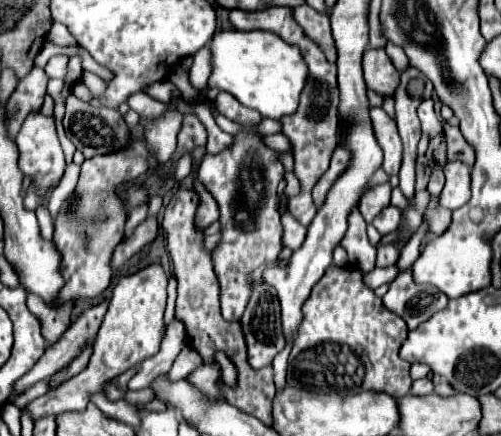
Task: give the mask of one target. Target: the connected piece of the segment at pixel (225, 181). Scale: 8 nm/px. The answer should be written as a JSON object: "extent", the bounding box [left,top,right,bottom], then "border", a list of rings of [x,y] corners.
{"extent":[199,133,283,321],"border":[[[241,133],[237,137],[237,143],[231,145],[231,149],[225,149],[219,155],[207,155],[199,167],[199,181],[203,187],[217,199],[221,209],[221,233],[223,239],[219,247],[213,251],[215,259],[215,273],[221,283],[221,313],[227,321],[239,321],[243,315],[243,309],[247,307],[251,287],[249,287],[249,275],[261,265],[261,263],[275,263],[279,251],[283,249],[281,243],[281,217],[277,211],[277,185],[283,179],[283,165],[279,161],[279,153],[265,147],[261,137],[255,133]]]}

